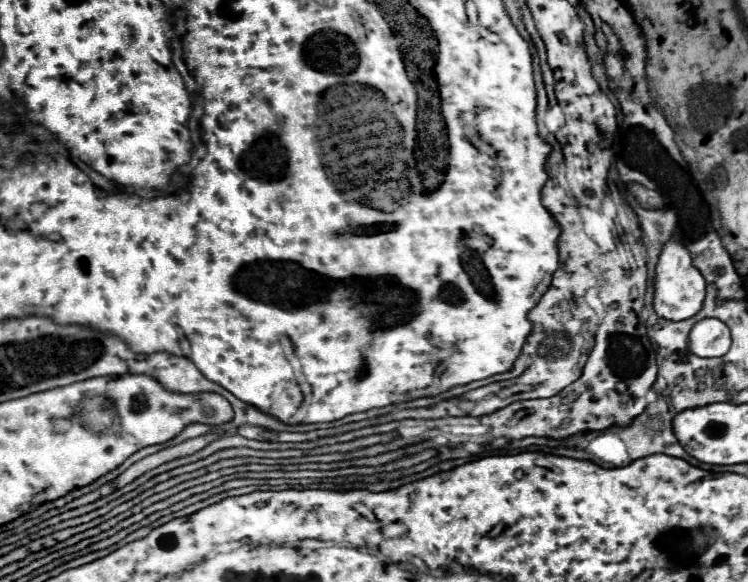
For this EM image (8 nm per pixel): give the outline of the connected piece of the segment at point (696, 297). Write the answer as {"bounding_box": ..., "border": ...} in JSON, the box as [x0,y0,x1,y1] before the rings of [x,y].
{"bounding_box":[653,235,705,321],"border":[[[673,235],[663,245],[663,251],[659,255],[659,263],[655,269],[655,299],[653,299],[655,313],[663,319],[683,321],[701,311],[703,299],[705,299],[705,279],[699,273],[699,269],[695,269],[687,247],[681,243],[677,235]]]}

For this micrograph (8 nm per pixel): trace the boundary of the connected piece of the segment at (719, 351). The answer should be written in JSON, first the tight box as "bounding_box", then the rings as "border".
{"bounding_box":[689,318,731,357],"border":[[[705,318],[693,325],[689,333],[689,349],[699,357],[721,357],[731,347],[731,335],[723,321]]]}

